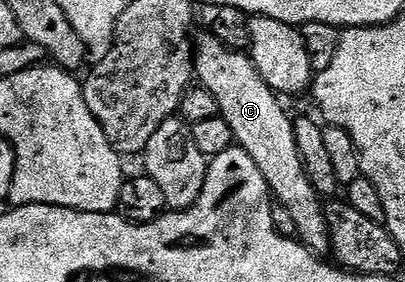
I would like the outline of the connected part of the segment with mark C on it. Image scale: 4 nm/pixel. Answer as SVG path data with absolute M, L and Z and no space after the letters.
M204 30L199 36L200 33L194 40L194 76L199 87L210 90L214 102L220 107L220 117L226 126L230 126L233 141L246 150L246 154L254 158L254 166L262 170L271 199L279 207L280 204L284 207L285 214L296 227L295 239L311 252L327 253L332 243L328 237L322 197L308 181L302 166L298 142L294 138L293 117L288 117L287 110L280 105L281 97L262 82L262 74L258 74L251 55L226 47L211 31Z

